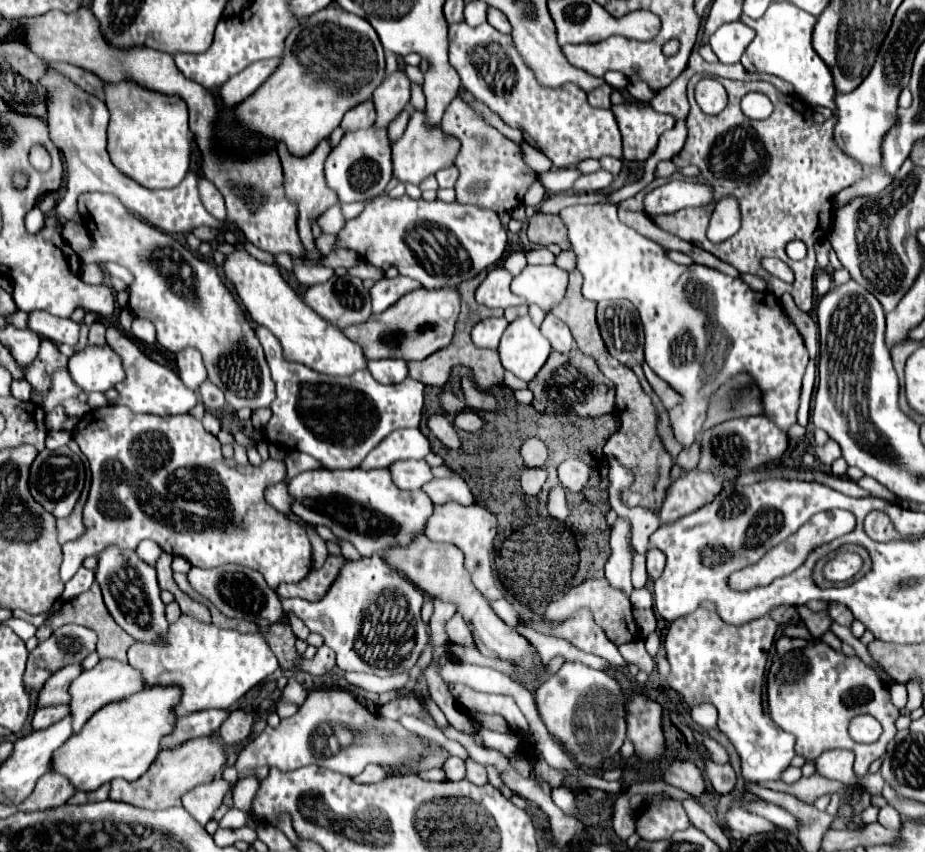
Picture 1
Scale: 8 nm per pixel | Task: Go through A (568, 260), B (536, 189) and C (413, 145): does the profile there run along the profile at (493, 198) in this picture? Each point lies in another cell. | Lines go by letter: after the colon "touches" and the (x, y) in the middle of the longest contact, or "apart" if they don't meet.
A: apart
B: touches (527, 190)
C: touches (454, 138)

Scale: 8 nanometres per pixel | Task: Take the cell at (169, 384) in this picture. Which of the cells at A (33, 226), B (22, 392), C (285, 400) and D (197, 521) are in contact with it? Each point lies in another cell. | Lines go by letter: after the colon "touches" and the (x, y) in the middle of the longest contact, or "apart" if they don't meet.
A: apart
B: apart
C: apart
D: touches (148, 413)

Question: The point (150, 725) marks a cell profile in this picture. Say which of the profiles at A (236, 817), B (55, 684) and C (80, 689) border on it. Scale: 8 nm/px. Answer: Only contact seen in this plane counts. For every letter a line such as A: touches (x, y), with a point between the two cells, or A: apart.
A: apart
B: apart
C: touches (105, 705)

